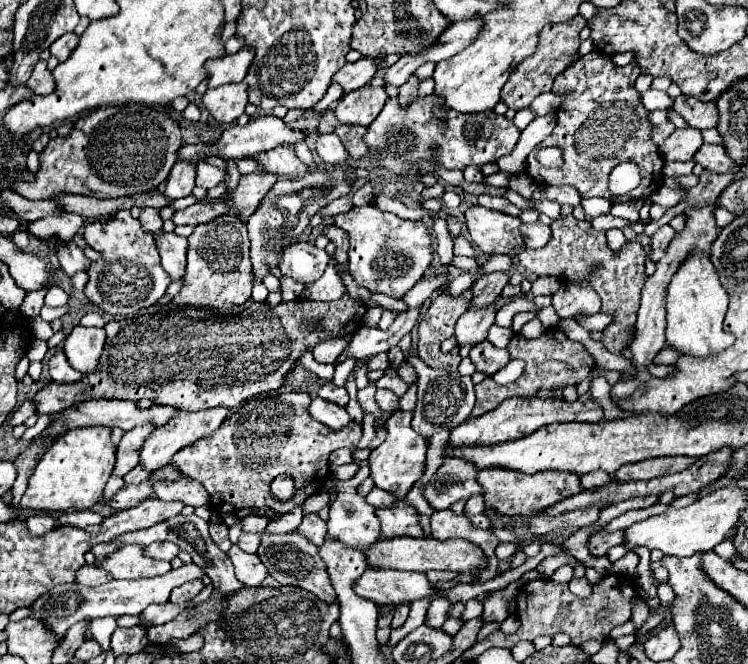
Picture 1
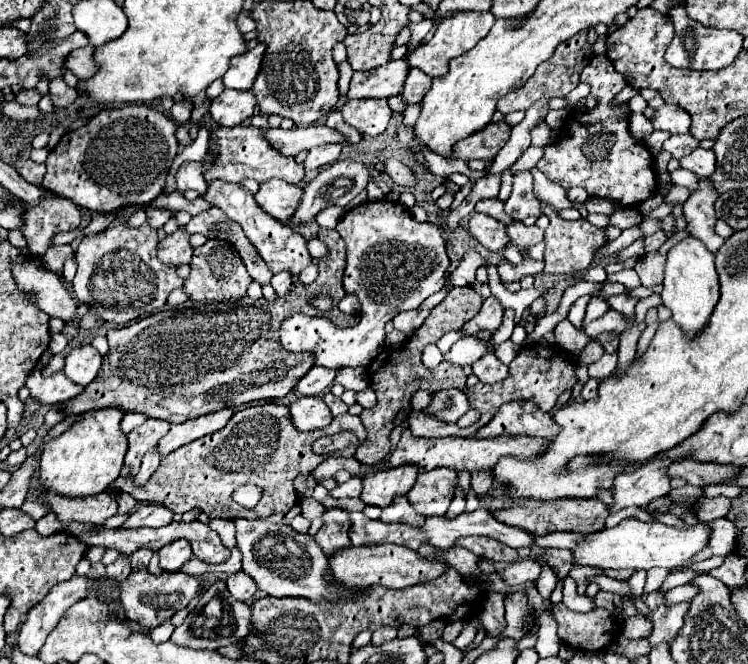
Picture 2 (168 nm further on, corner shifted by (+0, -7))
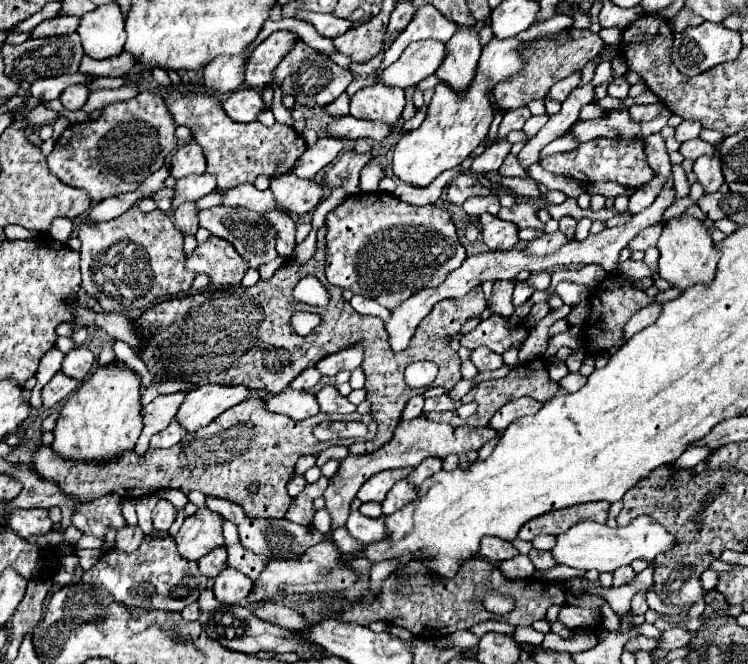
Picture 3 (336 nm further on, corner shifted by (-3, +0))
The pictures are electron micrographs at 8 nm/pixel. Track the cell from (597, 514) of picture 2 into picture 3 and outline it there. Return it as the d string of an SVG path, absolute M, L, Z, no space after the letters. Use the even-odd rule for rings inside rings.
M589 503L589 505L575 505L569 509L557 509L553 513L543 513L541 517L535 517L533 521L527 521L521 531L519 539L531 541L537 535L559 535L571 529L573 525L581 521L597 521L605 523L607 519L607 509L609 503Z

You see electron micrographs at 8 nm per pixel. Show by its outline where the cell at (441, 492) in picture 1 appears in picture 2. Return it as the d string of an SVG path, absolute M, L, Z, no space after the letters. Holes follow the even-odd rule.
M436 468L420 472L416 484L406 494L408 502L422 516L442 516L450 506L452 492L458 484L458 476L450 468Z

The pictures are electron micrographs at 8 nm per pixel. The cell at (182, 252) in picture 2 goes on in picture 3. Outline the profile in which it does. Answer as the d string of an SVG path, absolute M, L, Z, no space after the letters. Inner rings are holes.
M183 203L183 205L175 211L173 219L175 219L177 229L181 229L183 235L195 235L195 233L197 233L197 229L199 229L197 213L199 213L199 209L195 207L195 203Z

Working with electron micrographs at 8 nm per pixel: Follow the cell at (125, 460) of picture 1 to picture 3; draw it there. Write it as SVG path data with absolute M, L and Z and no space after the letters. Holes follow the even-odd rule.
M183 391L171 393L171 395L159 395L153 399L153 403L143 407L143 431L141 431L141 437L135 445L137 455L143 455L149 449L151 435L163 431L171 423L183 397L185 397Z

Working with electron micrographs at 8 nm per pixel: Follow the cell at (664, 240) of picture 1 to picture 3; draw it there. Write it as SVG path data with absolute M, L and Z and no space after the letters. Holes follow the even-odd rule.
M651 225L649 229L643 229L641 233L637 233L637 237L633 237L633 241L629 241L629 249L631 251L645 251L647 247L657 245L657 237L661 235L663 225Z

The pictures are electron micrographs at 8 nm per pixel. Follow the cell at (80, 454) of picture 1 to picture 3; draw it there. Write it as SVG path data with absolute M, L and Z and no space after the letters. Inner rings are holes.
M115 361L107 367L97 369L89 381L85 381L63 405L57 425L53 429L53 443L51 449L67 459L67 461L93 461L93 463L109 463L115 461L119 457L123 457L125 451L131 451L139 439L141 433L141 405L139 405L139 397L141 397L141 381L137 377L135 371L131 371L127 365L123 365L121 361Z

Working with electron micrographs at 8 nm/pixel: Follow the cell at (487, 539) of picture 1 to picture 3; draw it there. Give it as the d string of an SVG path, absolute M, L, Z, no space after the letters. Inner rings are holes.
M483 537L481 539L481 557L485 557L485 559L505 561L515 555L519 555L519 551L509 541L501 541L497 537Z

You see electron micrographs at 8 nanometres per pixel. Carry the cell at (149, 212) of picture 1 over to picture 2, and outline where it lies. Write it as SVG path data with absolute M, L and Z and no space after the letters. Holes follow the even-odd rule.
M148 208L146 214L148 214L148 224L150 224L152 228L158 228L158 230L160 230L160 228L170 220L170 216L172 216L172 212L166 210L166 208Z

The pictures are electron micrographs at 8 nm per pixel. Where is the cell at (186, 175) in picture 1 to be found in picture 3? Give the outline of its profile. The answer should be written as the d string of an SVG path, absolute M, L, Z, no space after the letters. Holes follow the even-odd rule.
M197 143L181 147L171 157L171 175L175 179L183 179L187 175L201 175L205 171L205 157Z

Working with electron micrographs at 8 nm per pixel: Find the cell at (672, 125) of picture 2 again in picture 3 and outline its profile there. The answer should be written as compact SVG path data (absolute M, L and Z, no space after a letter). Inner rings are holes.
M653 103L653 105L631 105L629 113L637 121L651 121L651 119L659 117L663 113L663 109L665 107L661 103Z

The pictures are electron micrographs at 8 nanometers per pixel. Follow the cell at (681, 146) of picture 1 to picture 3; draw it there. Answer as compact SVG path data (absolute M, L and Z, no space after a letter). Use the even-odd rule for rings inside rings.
M683 121L683 123L675 129L675 139L677 139L679 143L689 141L689 139L695 139L695 137L699 137L701 129L703 129L703 127L701 127L699 121Z

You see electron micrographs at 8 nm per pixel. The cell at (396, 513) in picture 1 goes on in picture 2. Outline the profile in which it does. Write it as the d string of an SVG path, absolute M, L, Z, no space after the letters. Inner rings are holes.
M394 496L392 504L382 508L382 522L406 522L406 524L422 524L424 516L416 514L410 502L404 496Z

